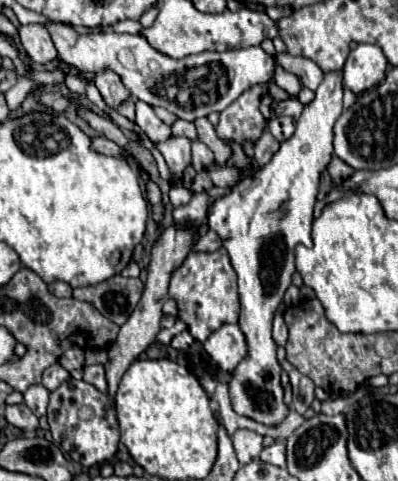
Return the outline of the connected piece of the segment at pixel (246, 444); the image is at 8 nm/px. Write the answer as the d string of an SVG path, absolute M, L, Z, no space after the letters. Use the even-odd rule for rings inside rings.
M237 430L231 438L233 438L237 460L241 464L249 464L251 460L259 458L259 454L263 450L263 436L255 434L251 430Z

